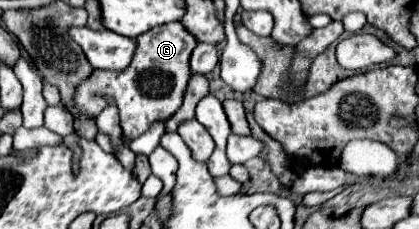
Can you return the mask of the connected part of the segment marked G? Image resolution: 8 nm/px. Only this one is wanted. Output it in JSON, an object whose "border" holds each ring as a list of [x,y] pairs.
{"border":[[[167,23],[163,27],[155,27],[137,37],[137,51],[131,65],[125,71],[93,71],[93,75],[83,81],[75,93],[75,103],[81,113],[97,117],[105,107],[105,95],[113,95],[121,115],[121,129],[125,137],[135,139],[143,135],[149,125],[157,119],[169,119],[175,115],[179,105],[183,103],[183,93],[187,81],[191,77],[189,57],[195,49],[197,39],[185,29],[183,23]]]}

